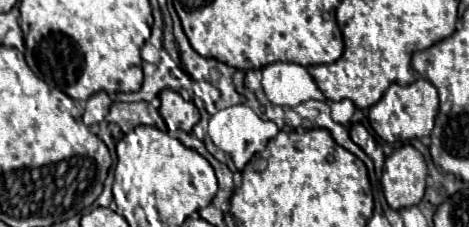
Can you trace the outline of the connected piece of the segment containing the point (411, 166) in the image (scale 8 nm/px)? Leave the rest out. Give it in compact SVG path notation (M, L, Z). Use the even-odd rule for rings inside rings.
M412 145L398 147L390 157L386 157L384 175L382 175L380 183L382 183L382 191L384 191L386 201L394 211L418 205L424 197L424 191L426 191L426 163L424 163L422 153L416 151Z

